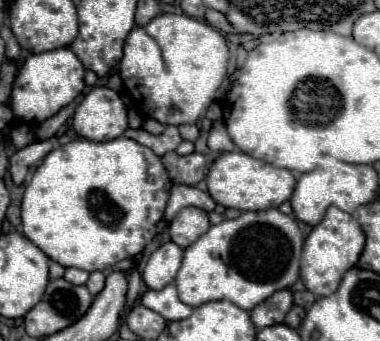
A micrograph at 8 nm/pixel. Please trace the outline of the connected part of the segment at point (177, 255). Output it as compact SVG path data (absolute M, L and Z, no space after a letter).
M168 241L164 245L160 245L148 259L144 271L142 271L142 279L146 283L148 289L162 289L164 285L168 285L182 263L182 249Z

